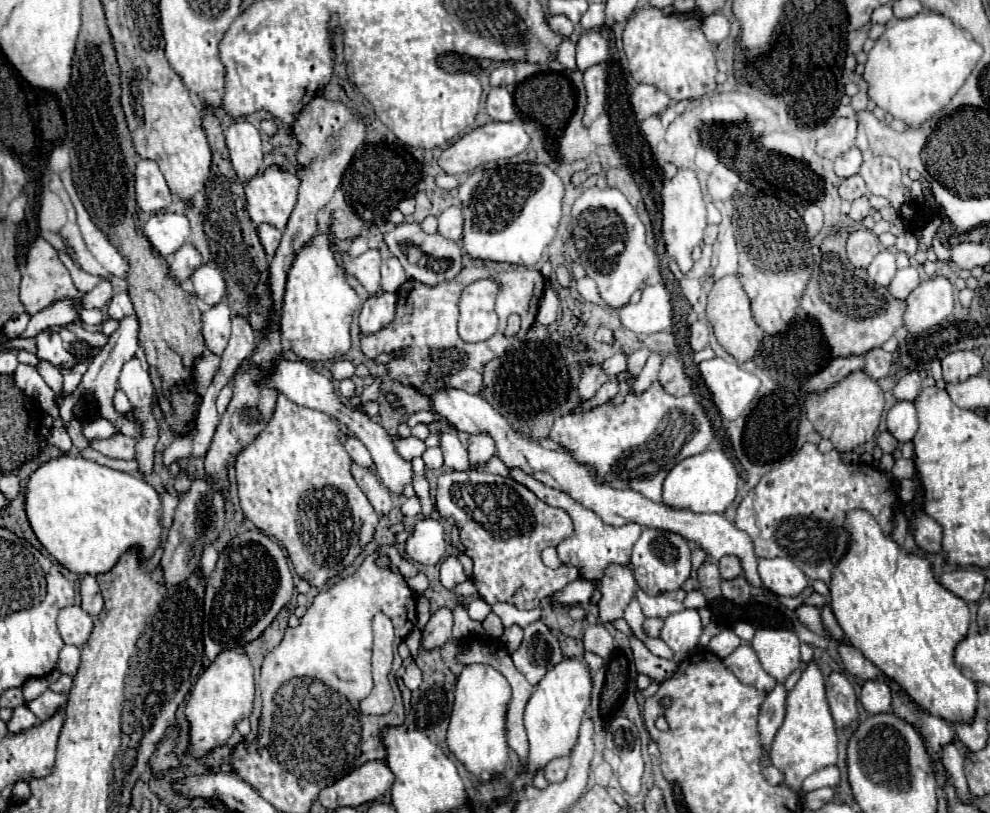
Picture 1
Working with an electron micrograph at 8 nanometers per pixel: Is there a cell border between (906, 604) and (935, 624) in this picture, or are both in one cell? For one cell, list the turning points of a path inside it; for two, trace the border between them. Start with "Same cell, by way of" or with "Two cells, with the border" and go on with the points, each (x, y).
Same cell, by way of (925, 622)

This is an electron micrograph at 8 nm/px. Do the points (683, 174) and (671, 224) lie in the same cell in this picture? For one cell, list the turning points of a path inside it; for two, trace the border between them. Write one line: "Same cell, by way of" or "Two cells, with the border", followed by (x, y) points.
Same cell, by way of (684, 199)

